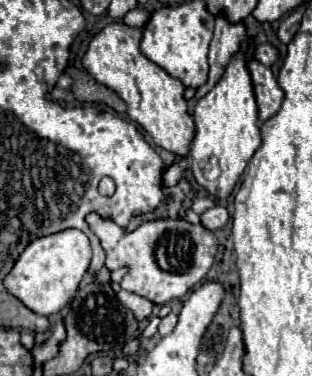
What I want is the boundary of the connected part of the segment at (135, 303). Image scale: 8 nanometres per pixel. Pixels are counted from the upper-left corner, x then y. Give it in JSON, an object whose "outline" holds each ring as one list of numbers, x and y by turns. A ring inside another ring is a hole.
{"outline":[[121,289,121,291,117,293,117,299,135,313,137,321,143,321,143,319,147,319,147,317,151,315,153,303,151,303,149,299,145,299,145,297,141,297,141,295,133,295,133,293]]}

